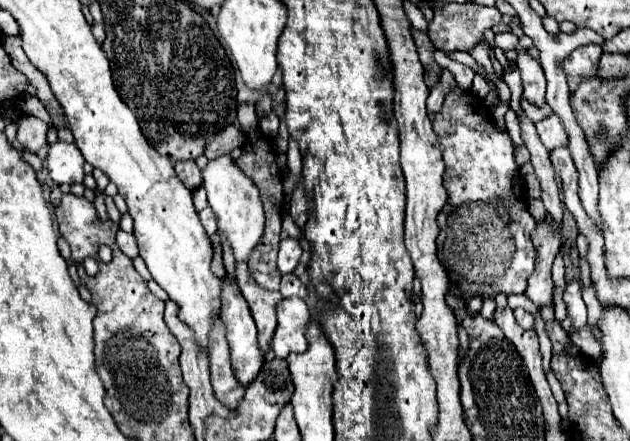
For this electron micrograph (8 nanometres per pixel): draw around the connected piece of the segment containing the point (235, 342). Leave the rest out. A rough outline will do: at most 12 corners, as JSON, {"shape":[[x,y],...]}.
{"shape":[[222,278],[220,318],[242,386],[262,368],[256,326],[236,282]]}

